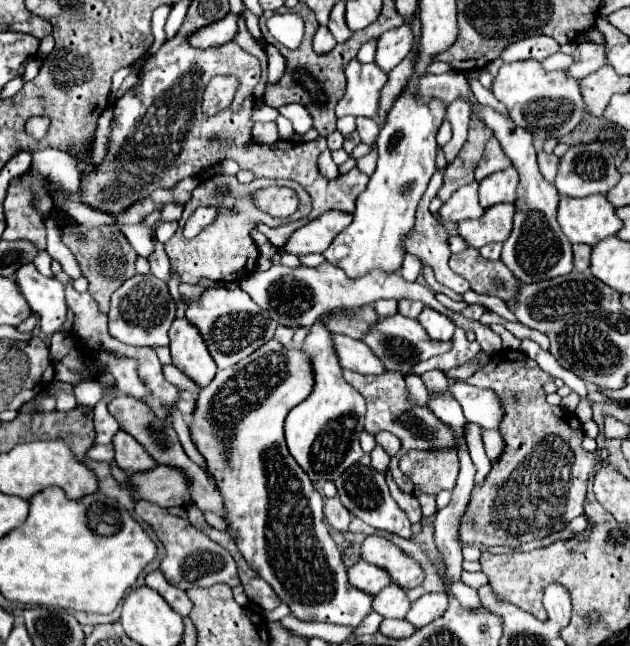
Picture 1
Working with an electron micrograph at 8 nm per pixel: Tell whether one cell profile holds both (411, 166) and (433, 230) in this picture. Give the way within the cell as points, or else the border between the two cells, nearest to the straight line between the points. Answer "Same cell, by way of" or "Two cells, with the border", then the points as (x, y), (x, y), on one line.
Two cells, with the border (406, 252), (405, 243), (408, 240), (409, 233), (413, 231), (417, 207), (427, 190), (429, 181), (437, 170)

